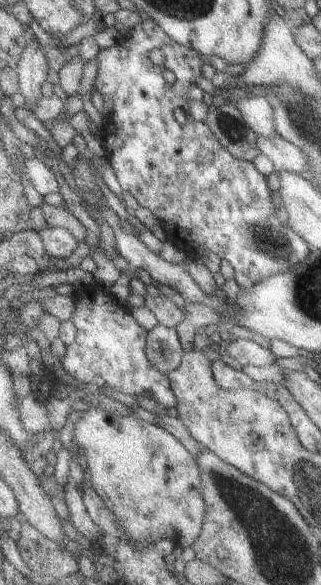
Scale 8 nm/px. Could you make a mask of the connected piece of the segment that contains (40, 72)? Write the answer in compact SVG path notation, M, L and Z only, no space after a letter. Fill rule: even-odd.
M32 38L26 46L21 63L18 66L21 78L20 92L26 98L25 108L34 110L38 108L38 104L44 100L42 94L42 86L48 82L48 74L50 74L50 64L48 64L48 56L43 45L37 38Z

